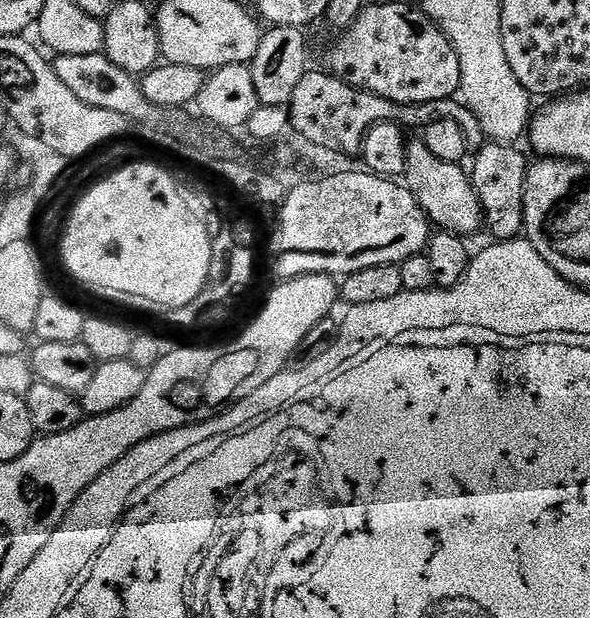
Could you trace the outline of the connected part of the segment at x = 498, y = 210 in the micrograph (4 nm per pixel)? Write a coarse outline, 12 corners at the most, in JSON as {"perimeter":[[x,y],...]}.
{"perimeter":[[487,142],[472,178],[498,241],[524,231],[528,159]]}

